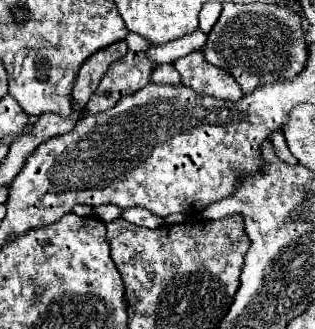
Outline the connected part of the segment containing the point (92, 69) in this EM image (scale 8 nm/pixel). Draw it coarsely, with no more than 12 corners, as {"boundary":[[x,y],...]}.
{"boundary":[[127,42],[97,50],[81,64],[73,102],[87,104],[99,80],[111,66],[127,54]]}

